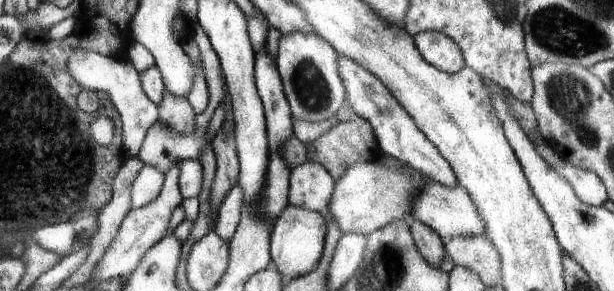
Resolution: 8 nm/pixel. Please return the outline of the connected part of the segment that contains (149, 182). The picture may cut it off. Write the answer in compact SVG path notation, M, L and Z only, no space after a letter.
M143 166L132 185L130 209L141 208L154 201L163 189L164 180L165 175L157 167Z

